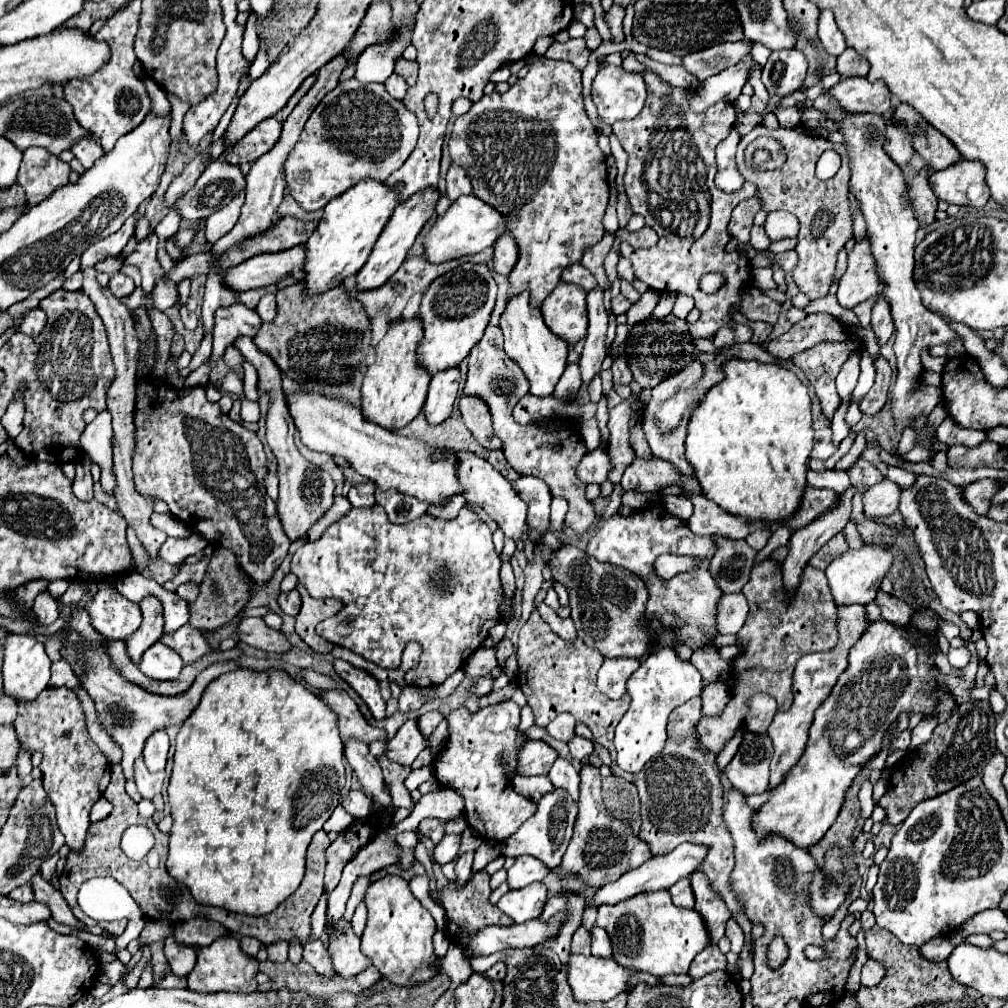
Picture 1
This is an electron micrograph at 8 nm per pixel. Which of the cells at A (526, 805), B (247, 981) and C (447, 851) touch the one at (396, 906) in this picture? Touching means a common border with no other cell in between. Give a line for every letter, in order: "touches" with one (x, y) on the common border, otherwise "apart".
A: apart
B: apart
C: apart

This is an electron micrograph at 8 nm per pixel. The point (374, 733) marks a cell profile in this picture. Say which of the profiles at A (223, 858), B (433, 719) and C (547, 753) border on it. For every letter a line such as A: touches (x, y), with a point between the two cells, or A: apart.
A: touches (335, 715)
B: apart
C: apart

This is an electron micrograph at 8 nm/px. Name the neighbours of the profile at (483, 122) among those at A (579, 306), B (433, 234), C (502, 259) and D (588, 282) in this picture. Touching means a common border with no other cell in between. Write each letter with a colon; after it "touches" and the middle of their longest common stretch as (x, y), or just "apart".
A: touches (550, 293)
B: touches (493, 209)
C: touches (517, 251)
D: touches (567, 268)

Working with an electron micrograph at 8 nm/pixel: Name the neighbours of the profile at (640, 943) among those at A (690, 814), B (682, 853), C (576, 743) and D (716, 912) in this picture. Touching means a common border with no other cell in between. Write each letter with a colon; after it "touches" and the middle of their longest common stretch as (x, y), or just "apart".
A: apart
B: touches (631, 897)
C: apart
D: touches (703, 923)

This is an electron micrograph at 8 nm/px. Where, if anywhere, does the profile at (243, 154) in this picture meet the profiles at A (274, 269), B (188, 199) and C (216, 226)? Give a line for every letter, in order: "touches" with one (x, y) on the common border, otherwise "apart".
A: apart
B: touches (229, 162)
C: apart

